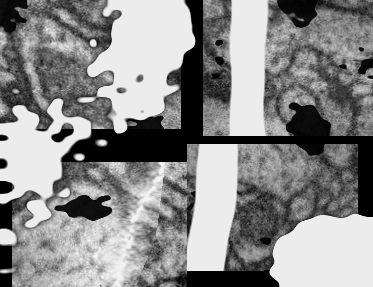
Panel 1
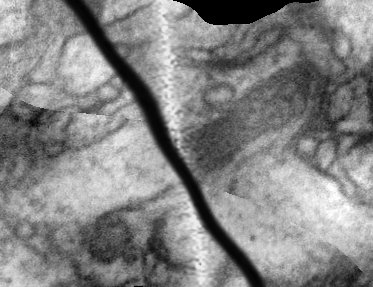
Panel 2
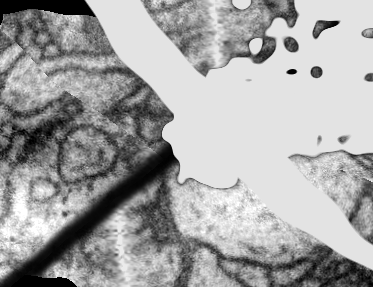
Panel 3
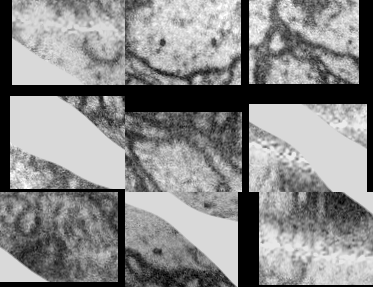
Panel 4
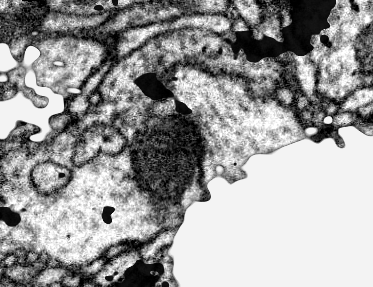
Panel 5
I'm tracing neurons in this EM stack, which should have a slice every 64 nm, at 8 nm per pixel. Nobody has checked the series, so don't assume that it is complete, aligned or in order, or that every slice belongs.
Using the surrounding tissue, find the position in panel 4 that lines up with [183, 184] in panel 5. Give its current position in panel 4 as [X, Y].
[297, 2]

